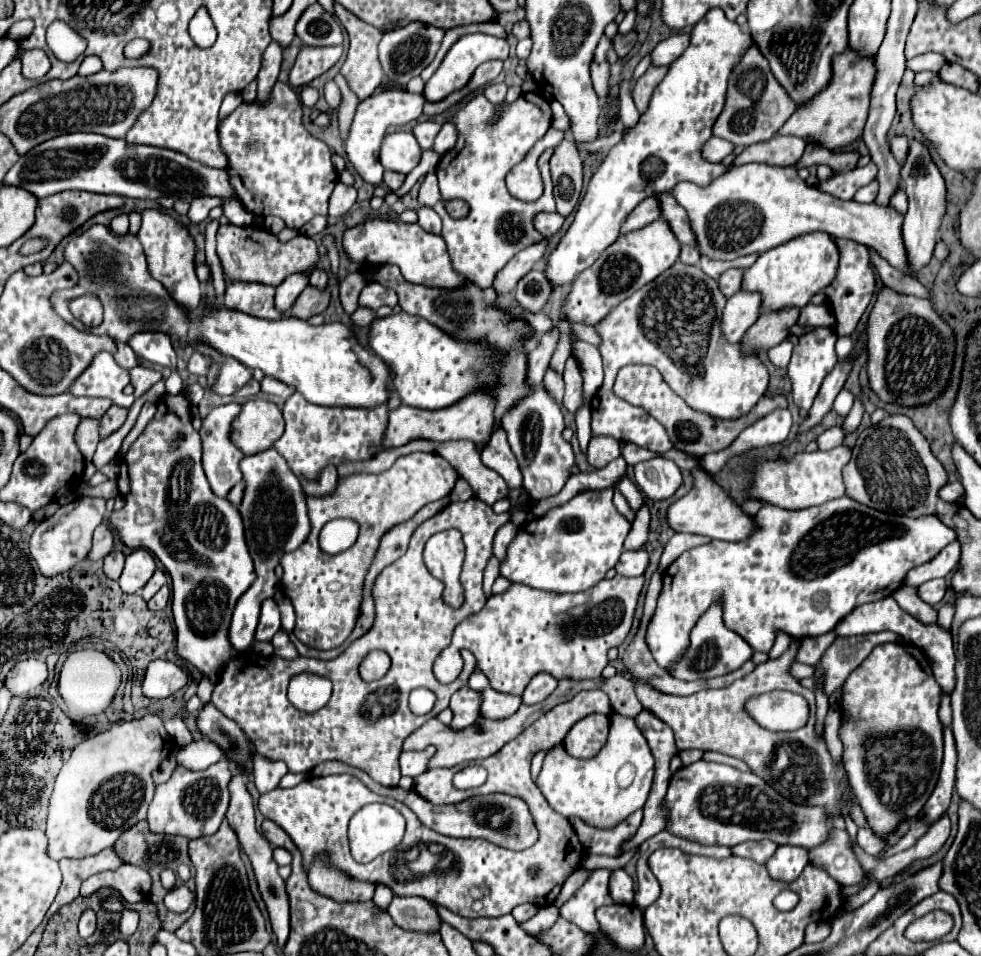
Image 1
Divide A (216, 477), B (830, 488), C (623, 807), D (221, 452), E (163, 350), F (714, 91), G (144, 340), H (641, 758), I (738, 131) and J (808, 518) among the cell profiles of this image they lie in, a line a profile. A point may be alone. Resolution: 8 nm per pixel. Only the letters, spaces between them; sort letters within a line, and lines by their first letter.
A D
B
C H
E G
F
I
J

